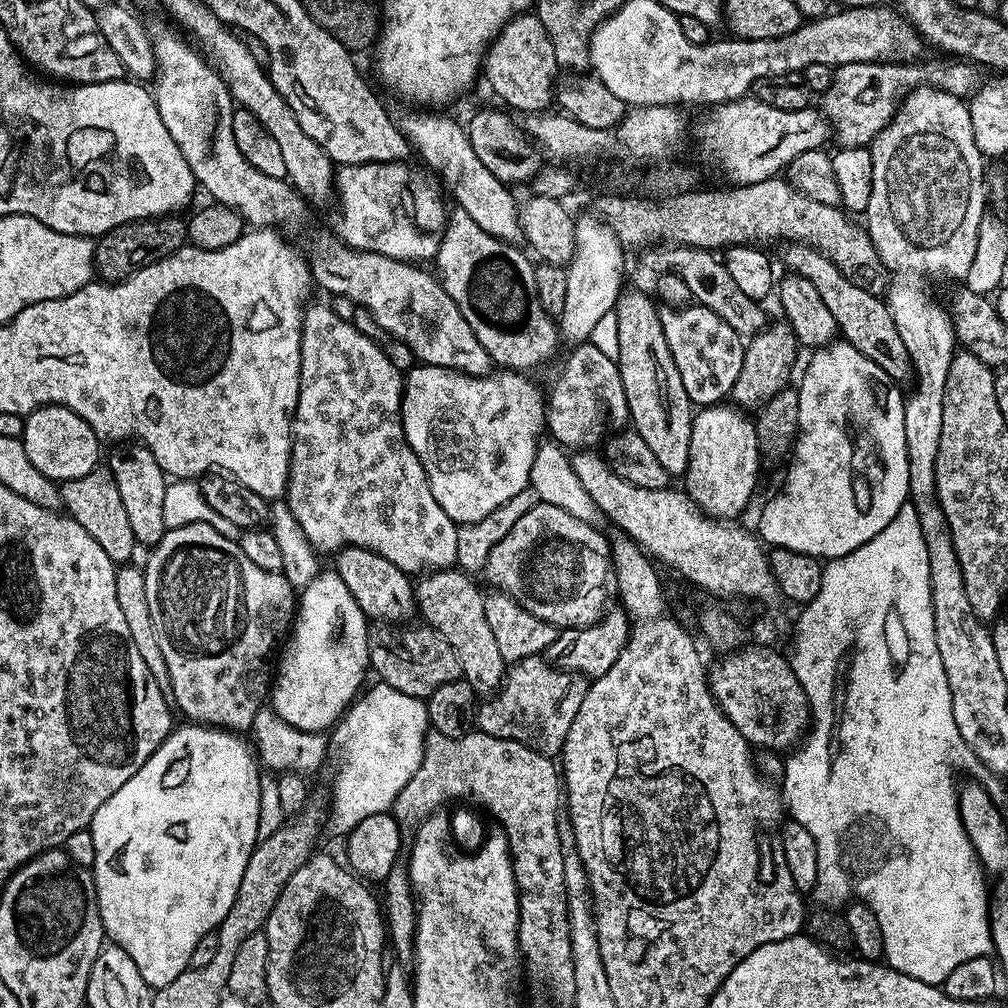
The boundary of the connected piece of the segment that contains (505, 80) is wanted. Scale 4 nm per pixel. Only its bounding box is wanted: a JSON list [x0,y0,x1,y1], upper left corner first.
[482,14,558,114]

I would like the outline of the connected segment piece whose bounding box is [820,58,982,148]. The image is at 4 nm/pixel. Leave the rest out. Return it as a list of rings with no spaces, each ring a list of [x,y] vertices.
[[[942,59],[944,60],[854,62],[837,65],[830,86],[820,98],[820,108],[830,123],[834,140],[837,140],[835,143],[842,148],[871,145],[872,139],[892,120],[900,101],[915,88],[932,87],[961,98],[971,97],[982,82],[979,69],[964,60]]]

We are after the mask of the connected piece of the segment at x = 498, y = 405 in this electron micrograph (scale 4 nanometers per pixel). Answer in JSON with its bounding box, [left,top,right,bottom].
[400,364,546,526]

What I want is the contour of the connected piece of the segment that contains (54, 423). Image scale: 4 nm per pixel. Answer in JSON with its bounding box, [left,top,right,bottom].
[22,404,102,482]

